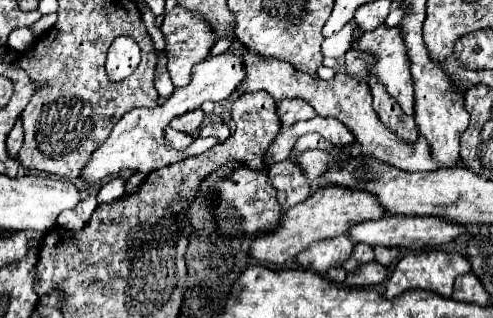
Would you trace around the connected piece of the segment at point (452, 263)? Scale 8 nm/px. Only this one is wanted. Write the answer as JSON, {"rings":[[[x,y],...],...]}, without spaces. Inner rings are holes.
{"rings":[[[419,251],[419,253],[407,253],[391,273],[387,285],[385,285],[385,297],[395,299],[403,291],[409,289],[425,289],[425,291],[435,291],[441,297],[451,297],[453,293],[453,281],[459,275],[465,275],[471,271],[469,261],[459,255],[459,253],[447,253],[447,251]]]}

